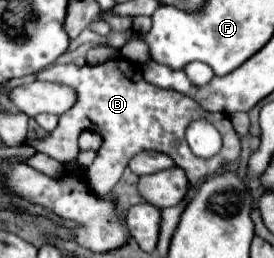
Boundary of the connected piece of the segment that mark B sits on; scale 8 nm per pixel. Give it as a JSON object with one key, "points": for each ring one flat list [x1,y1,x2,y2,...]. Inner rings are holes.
{"points":[[108,60,104,64,96,66,76,66,76,64,54,64,42,72,36,74,36,80,46,82,62,82,78,92,78,100,72,106,72,110,64,112,60,116,58,126,48,134,48,138,26,138,26,144,32,146,36,152,44,152,52,156,58,162,74,160,78,154,78,136,82,130,92,130,102,136,102,146,98,150,98,156,88,168,88,182,98,194,108,194,118,178,122,176,124,168,128,166,130,158,144,150,156,150,170,154,174,162,186,172,190,186,204,180,206,176,212,176,216,170,222,170,228,162,236,160,240,154,240,138,234,132,228,116,224,114,208,114,204,112,192,98,174,92,164,90,152,84,146,84,142,78,124,78,120,72,120,66,116,60],[206,118,210,120,216,130,222,134,224,146,218,154,212,158,198,158,190,152,190,146,184,140,184,132,192,120]]}

